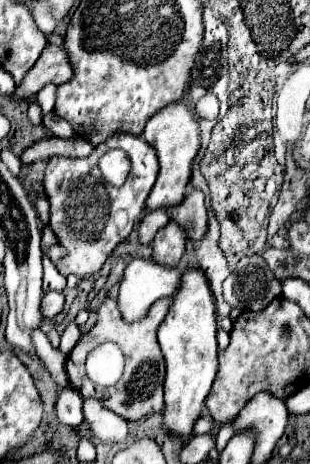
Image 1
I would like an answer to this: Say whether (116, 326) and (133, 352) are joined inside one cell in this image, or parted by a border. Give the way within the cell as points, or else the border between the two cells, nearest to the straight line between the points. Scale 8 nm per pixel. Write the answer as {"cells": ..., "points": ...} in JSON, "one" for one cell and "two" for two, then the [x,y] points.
{"cells":"one","points":[[130,338]]}

